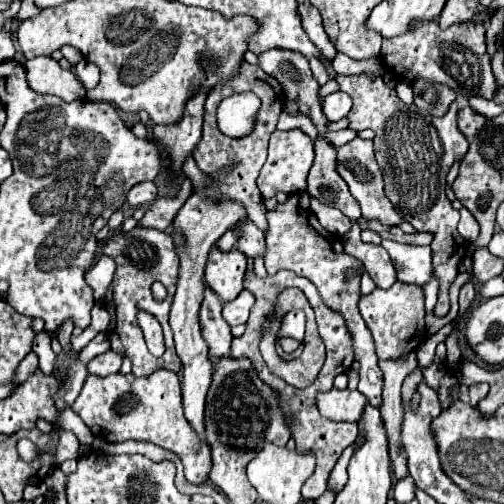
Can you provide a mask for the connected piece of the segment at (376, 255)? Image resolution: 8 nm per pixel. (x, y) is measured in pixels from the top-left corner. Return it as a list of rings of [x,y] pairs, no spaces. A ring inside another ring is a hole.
[[[352,221],[350,232],[344,238],[346,252],[356,256],[364,264],[366,272],[378,288],[390,288],[396,282],[396,270],[392,270],[392,260],[388,252],[384,252],[382,246],[360,242],[361,231],[357,222]]]

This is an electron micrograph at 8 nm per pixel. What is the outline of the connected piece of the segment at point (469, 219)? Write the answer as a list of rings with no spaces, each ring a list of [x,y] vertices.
[[[460,208],[460,222],[458,222],[458,232],[464,240],[468,242],[474,242],[478,238],[478,232],[480,232],[480,226],[476,222],[476,218],[466,210],[466,208]]]

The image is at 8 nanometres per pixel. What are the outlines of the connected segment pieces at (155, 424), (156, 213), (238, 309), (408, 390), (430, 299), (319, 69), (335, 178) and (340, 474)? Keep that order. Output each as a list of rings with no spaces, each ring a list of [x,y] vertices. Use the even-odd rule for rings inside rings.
[[[158,368],[146,378],[136,378],[132,374],[122,372],[104,378],[88,374],[72,410],[80,414],[80,418],[92,430],[94,436],[104,438],[108,442],[152,442],[164,450],[174,452],[182,460],[184,476],[192,484],[202,484],[208,480],[208,468],[212,464],[210,450],[208,444],[198,438],[198,434],[184,418],[180,380],[174,372]]]
[[[185,177],[182,180],[178,194],[172,196],[172,198],[166,198],[166,196],[156,198],[156,200],[150,204],[150,208],[146,210],[146,214],[142,216],[142,220],[140,220],[138,224],[140,224],[140,226],[154,226],[154,228],[158,228],[158,230],[166,230],[166,226],[172,224],[178,208],[192,196],[192,192],[194,192],[192,188],[194,188],[192,182]]]
[[[240,292],[240,296],[232,302],[226,302],[224,308],[222,308],[222,316],[224,320],[230,324],[230,326],[238,326],[238,324],[244,324],[248,320],[248,314],[250,314],[250,308],[252,308],[254,300],[252,300],[252,294],[250,292]]]
[[[416,367],[416,369],[412,372],[412,374],[408,375],[402,385],[402,396],[408,400],[408,398],[412,398],[413,394],[417,390],[417,385],[423,379],[422,372],[420,368]]]
[[[433,278],[428,284],[424,285],[425,311],[432,312],[432,308],[436,306],[436,294],[438,294],[439,282]]]
[[[312,57],[309,60],[309,65],[310,65],[314,78],[318,81],[318,83],[321,86],[324,85],[329,80],[329,77],[323,63],[318,58]]]
[[[318,138],[314,142],[316,158],[308,174],[308,194],[320,200],[326,206],[338,208],[344,216],[350,220],[360,218],[360,206],[352,198],[348,186],[344,180],[334,172],[334,162],[336,162],[336,148],[328,144],[324,138]]]
[[[358,437],[355,443],[342,452],[342,456],[338,458],[334,470],[332,470],[330,476],[328,476],[328,490],[332,490],[332,492],[340,492],[340,488],[344,488],[344,484],[348,481],[348,460],[350,460],[354,454],[354,450],[356,450],[363,441],[362,437]]]

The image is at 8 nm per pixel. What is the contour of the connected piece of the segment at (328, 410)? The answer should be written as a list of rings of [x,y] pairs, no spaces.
[[[328,390],[316,394],[318,412],[328,420],[338,422],[356,422],[364,410],[366,398],[358,390]]]

